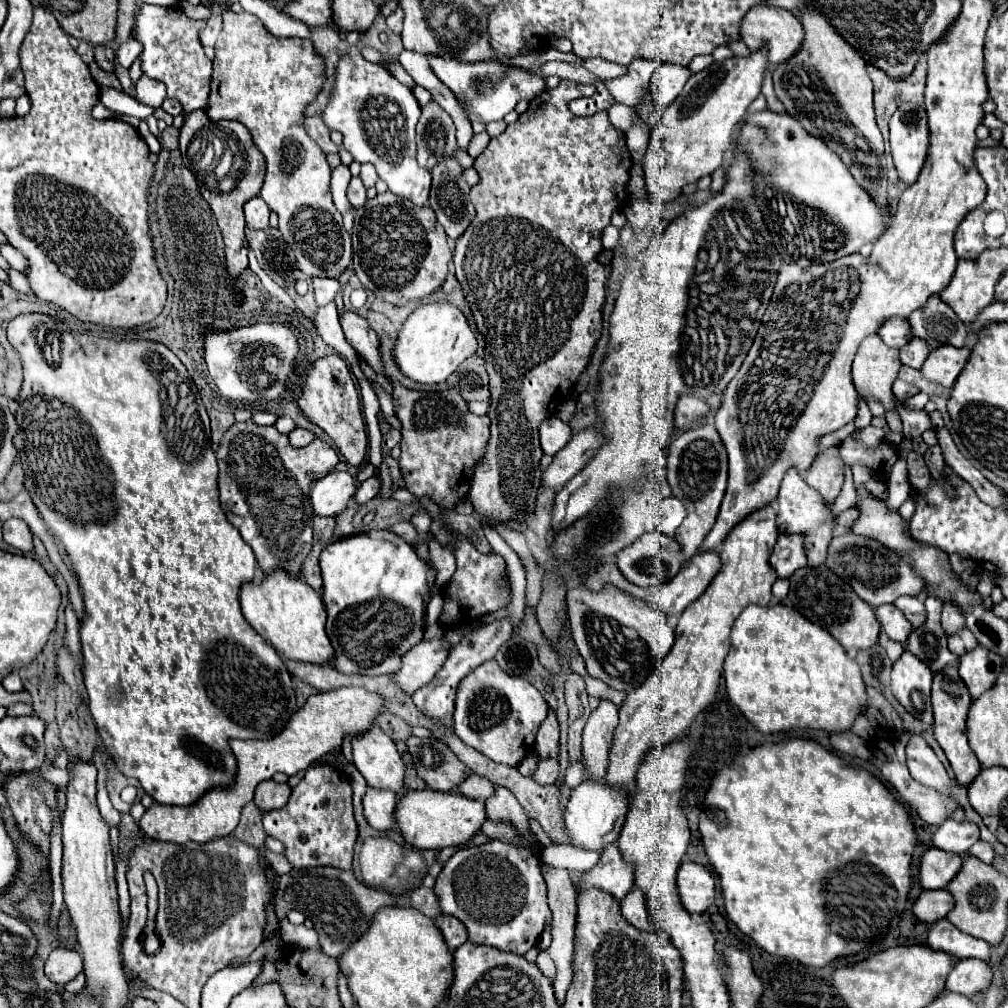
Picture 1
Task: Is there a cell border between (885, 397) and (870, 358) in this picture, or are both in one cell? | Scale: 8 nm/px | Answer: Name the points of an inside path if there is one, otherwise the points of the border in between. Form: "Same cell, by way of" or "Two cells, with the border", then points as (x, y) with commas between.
Same cell, by way of (873, 378)

